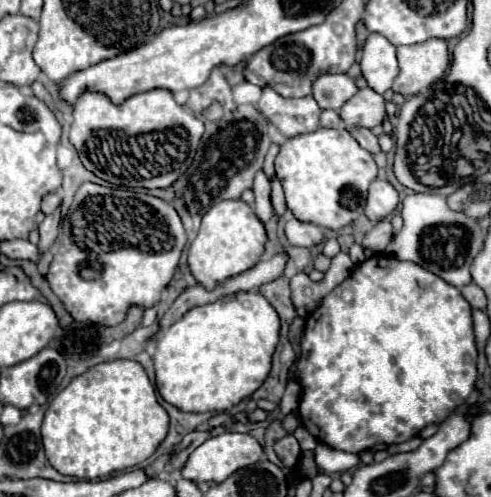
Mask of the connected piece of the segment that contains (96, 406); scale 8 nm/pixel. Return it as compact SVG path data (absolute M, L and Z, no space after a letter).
M135 360L101 362L75 376L45 412L41 438L51 466L83 480L105 478L151 458L167 436L169 414L157 402L155 390Z

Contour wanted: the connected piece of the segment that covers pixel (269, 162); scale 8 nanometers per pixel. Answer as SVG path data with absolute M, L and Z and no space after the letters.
M271 144L269 152L267 152L267 156L265 156L263 172L265 172L269 178L273 178L273 176L275 176L275 170L273 170L273 160L275 160L275 156L277 156L277 152L279 152L279 144Z

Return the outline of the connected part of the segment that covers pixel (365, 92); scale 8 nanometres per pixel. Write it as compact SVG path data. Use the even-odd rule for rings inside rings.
M361 88L351 100L343 104L339 114L347 130L353 130L353 126L373 128L385 120L385 100L375 90Z

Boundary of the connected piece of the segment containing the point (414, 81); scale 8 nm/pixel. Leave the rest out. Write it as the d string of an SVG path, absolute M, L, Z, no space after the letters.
M429 38L419 44L397 46L399 74L393 82L393 92L405 98L419 94L439 80L449 66L449 50L443 38Z

